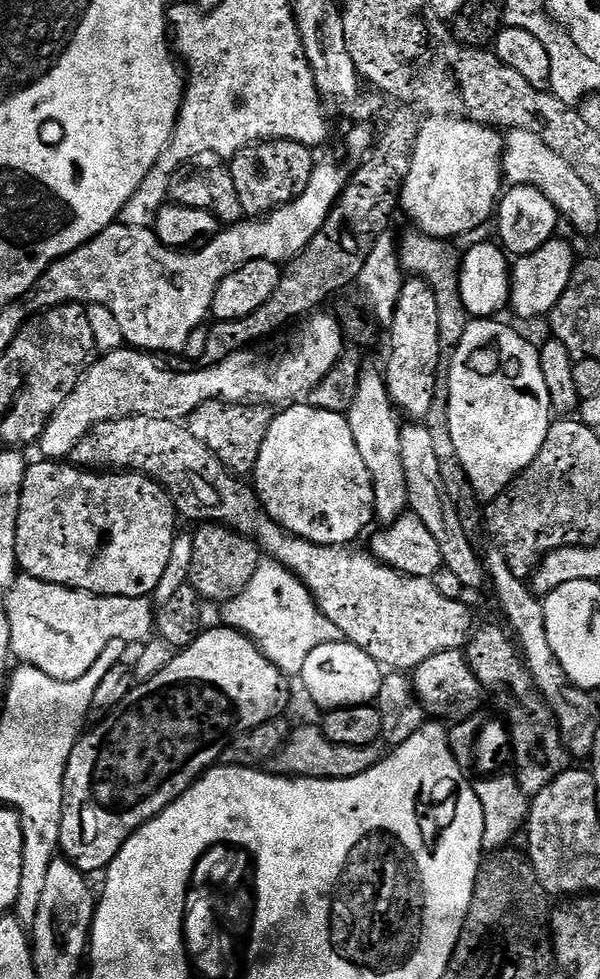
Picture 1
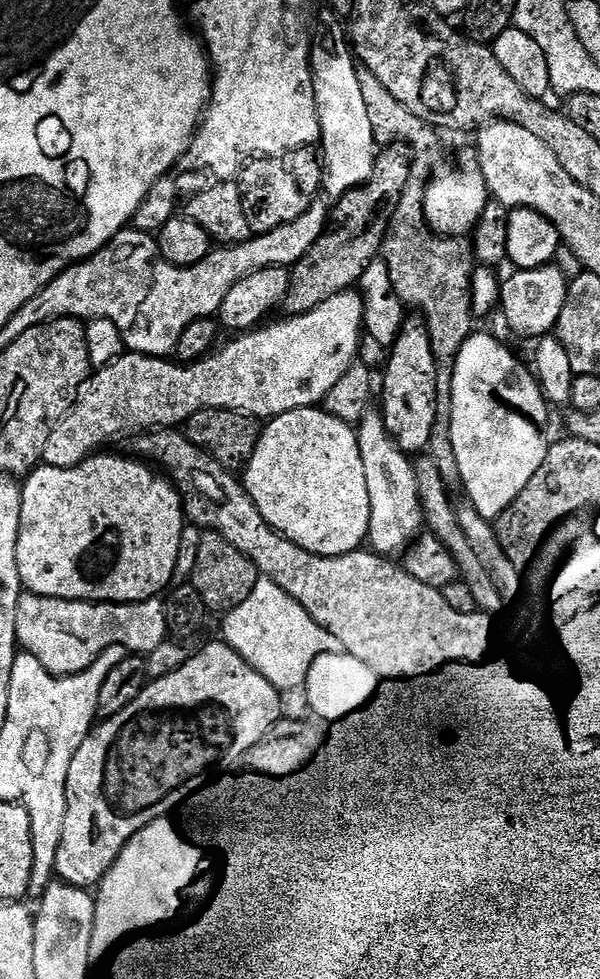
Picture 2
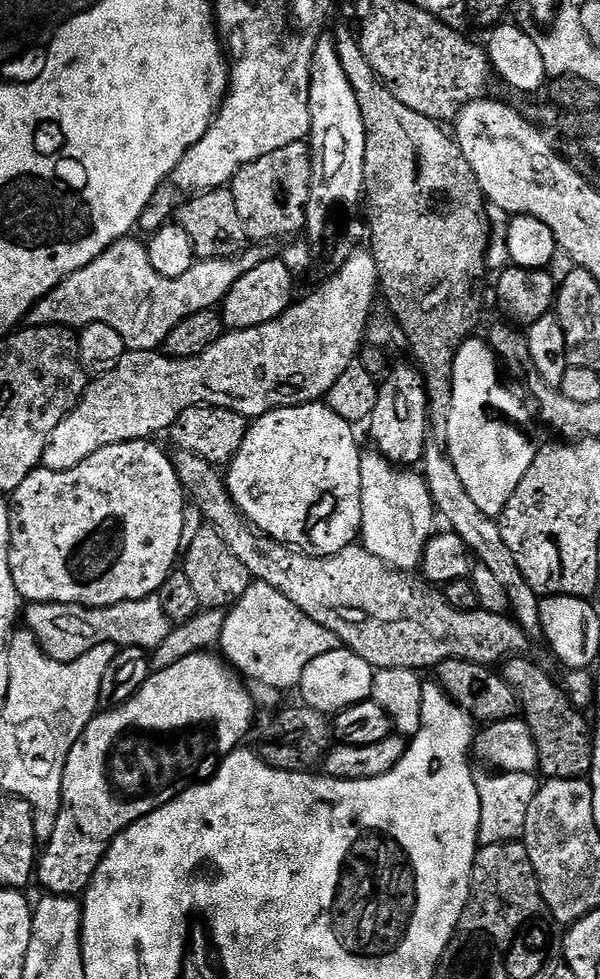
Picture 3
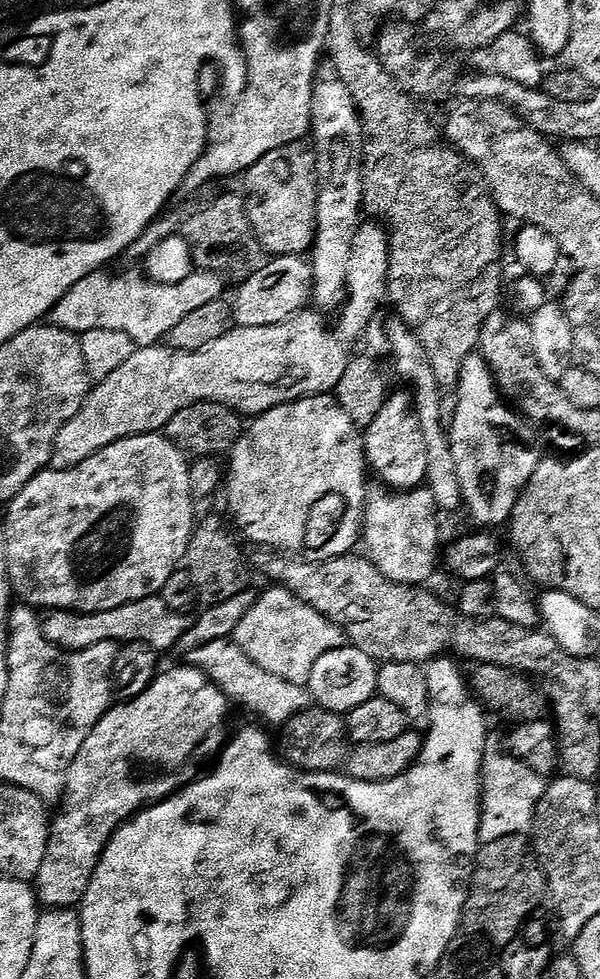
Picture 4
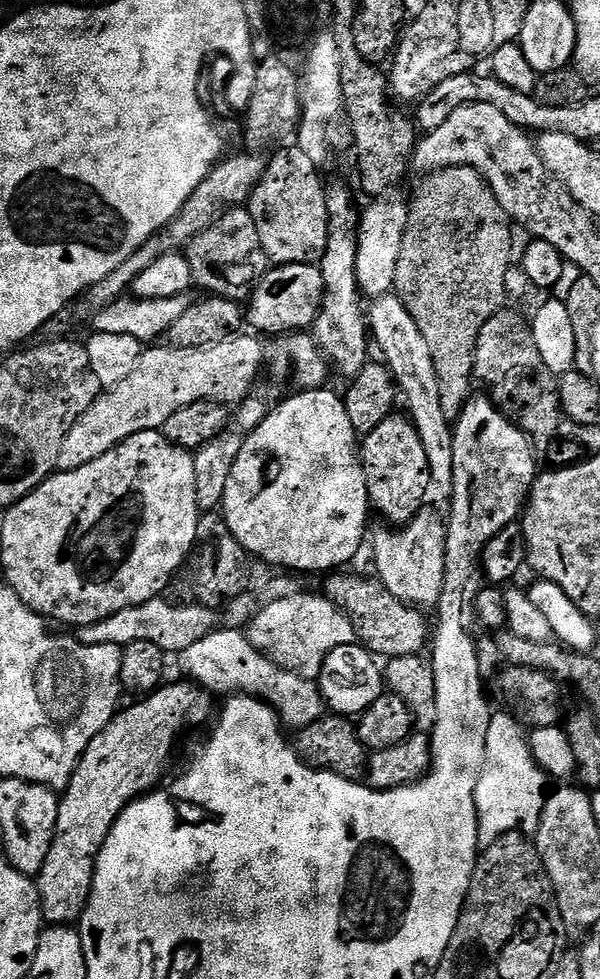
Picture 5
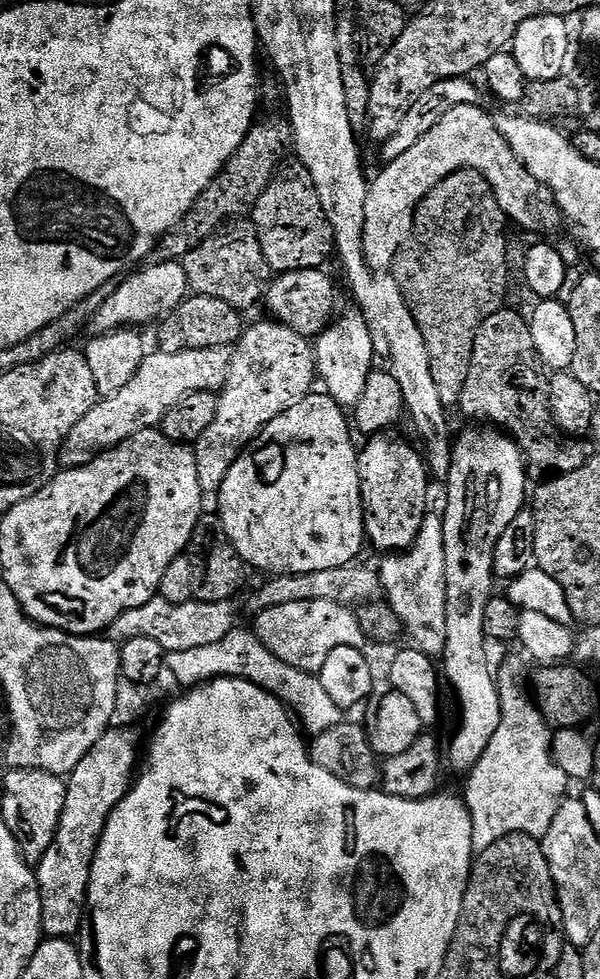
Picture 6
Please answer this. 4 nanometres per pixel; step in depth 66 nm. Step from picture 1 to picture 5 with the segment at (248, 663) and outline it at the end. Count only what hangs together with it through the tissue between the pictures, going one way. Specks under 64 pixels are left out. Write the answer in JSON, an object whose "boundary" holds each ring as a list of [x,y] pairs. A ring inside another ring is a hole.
{"boundary":[[[191,682],[183,683],[165,683],[151,694],[137,699],[140,700],[137,704],[117,711],[106,727],[92,739],[90,746],[86,746],[74,770],[72,781],[68,783],[67,788],[63,789],[60,796],[54,842],[50,846],[50,854],[46,854],[46,862],[38,877],[40,909],[49,925],[72,926],[79,921],[88,904],[88,895],[92,893],[94,883],[92,875],[96,869],[96,855],[102,850],[114,822],[124,813],[129,804],[133,804],[141,796],[147,796],[149,792],[161,787],[165,779],[163,776],[168,772],[168,763],[172,760],[172,751],[176,748],[176,739],[187,728],[202,723],[211,714],[212,704],[208,701],[211,699],[204,689]]]}

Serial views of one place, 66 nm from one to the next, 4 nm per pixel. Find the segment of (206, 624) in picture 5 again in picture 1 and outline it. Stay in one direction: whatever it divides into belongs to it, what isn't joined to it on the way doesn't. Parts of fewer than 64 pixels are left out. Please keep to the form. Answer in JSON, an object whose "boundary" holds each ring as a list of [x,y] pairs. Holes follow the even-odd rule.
{"boundary":[[[23,574],[17,575],[8,592],[6,618],[10,624],[12,656],[18,658],[20,664],[33,664],[35,668],[42,670],[42,674],[62,682],[82,678],[82,674],[86,674],[86,670],[90,670],[90,666],[98,662],[98,654],[102,654],[102,650],[106,650],[110,642],[121,640],[126,646],[136,643],[139,645],[147,641],[154,632],[154,604],[147,596],[95,596]]]}

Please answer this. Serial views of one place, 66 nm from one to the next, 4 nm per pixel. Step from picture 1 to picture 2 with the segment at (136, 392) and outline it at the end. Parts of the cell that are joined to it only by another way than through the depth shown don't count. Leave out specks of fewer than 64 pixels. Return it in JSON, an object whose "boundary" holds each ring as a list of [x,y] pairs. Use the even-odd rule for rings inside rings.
{"boundary":[[[347,290],[327,298],[309,312],[283,319],[277,324],[268,322],[237,335],[240,337],[230,341],[221,352],[213,351],[203,360],[173,362],[168,358],[125,351],[114,362],[95,369],[81,386],[72,409],[54,426],[46,442],[43,463],[55,468],[73,468],[93,455],[103,440],[112,440],[123,432],[180,426],[204,408],[225,408],[227,412],[243,412],[246,416],[267,422],[273,416],[281,416],[290,410],[319,405],[338,384],[338,378],[342,378],[342,374],[357,363],[361,337],[365,331],[364,299],[359,291]]]}

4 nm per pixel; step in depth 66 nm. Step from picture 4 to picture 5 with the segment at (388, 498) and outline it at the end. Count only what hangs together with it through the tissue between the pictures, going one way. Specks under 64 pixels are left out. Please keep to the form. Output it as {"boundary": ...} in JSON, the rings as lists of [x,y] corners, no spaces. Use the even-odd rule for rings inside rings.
{"boundary":[[[429,506],[421,507],[421,510],[411,522],[397,527],[392,532],[380,532],[372,540],[372,560],[376,563],[375,577],[389,593],[392,588],[400,588],[400,592],[394,596],[400,601],[413,607],[427,608],[439,605],[442,582],[445,581],[445,558],[446,558],[446,524],[434,509]]]}

